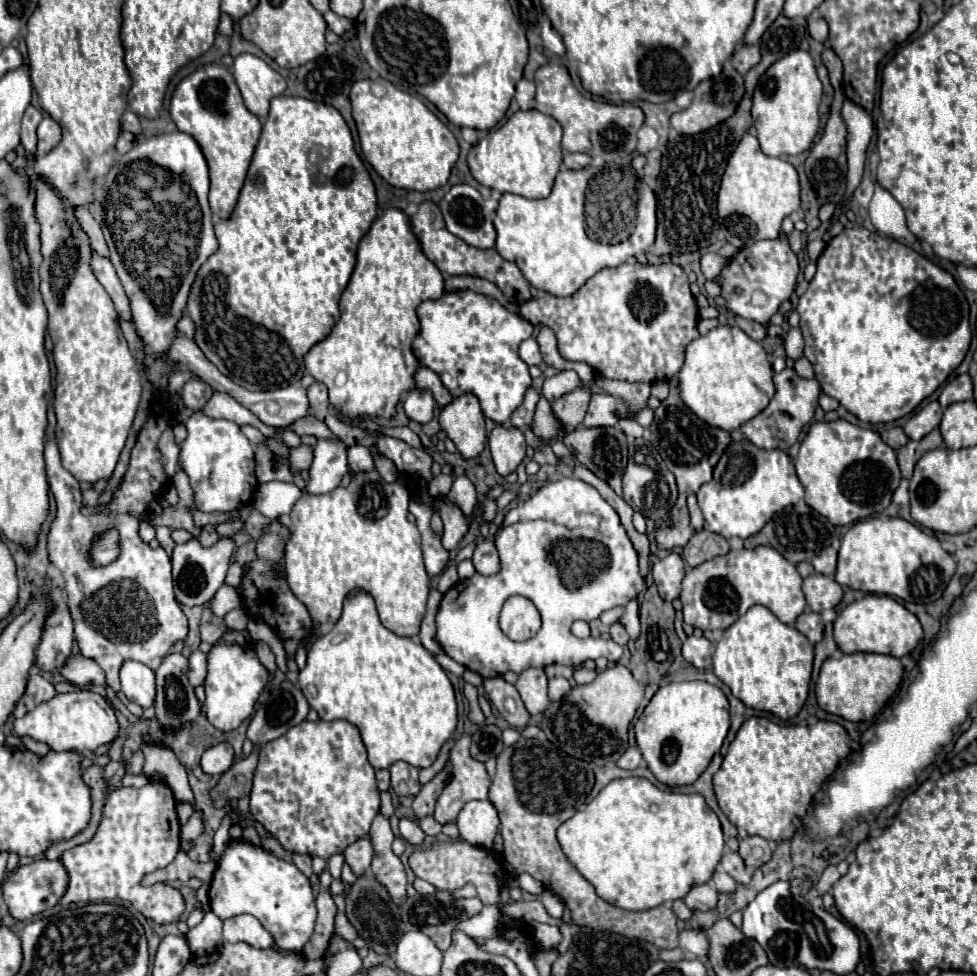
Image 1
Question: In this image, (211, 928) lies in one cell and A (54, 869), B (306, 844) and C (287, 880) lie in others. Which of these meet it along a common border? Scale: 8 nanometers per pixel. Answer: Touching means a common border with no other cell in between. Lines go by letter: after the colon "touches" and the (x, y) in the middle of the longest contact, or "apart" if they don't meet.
A: apart
B: apart
C: touches (215, 914)

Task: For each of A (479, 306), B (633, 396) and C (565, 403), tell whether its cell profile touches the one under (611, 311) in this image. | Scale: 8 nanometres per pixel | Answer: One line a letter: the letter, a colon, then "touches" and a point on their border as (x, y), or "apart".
A: touches (527, 320)
B: touches (624, 379)
C: apart

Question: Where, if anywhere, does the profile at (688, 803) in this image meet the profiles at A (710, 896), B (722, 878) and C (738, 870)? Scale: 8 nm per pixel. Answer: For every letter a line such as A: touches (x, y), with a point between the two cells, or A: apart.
A: touches (694, 885)
B: touches (713, 873)
C: touches (721, 857)

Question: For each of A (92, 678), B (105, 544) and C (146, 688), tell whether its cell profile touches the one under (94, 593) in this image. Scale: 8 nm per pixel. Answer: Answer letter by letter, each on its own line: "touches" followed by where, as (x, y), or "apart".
A: touches (96, 662)
B: touches (94, 543)
C: touches (137, 661)

